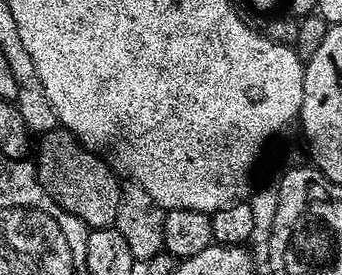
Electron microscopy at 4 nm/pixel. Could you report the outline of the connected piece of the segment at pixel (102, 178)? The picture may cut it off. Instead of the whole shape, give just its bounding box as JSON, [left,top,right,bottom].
[36,128,122,229]

